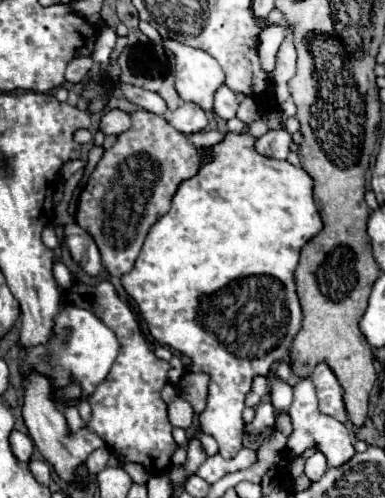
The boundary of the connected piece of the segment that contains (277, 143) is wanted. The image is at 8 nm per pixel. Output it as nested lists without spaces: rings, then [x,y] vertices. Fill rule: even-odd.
[[[278,128],[278,130],[268,130],[264,136],[260,136],[256,140],[256,148],[264,156],[286,160],[290,152],[290,142],[292,142],[292,134],[286,128]]]

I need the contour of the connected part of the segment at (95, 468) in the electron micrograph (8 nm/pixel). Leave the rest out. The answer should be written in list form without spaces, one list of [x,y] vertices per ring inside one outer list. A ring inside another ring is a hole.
[[[106,448],[94,450],[94,452],[88,456],[88,460],[86,460],[86,464],[88,464],[88,470],[90,470],[92,474],[98,474],[98,472],[102,472],[102,470],[106,468],[106,464],[108,464],[108,458],[110,458],[110,452],[108,452]]]

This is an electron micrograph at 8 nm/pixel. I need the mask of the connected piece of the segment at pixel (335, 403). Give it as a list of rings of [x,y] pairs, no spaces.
[[[318,364],[310,378],[316,386],[322,412],[334,416],[336,420],[346,422],[346,410],[344,410],[344,402],[342,402],[342,388],[340,388],[336,376],[332,374],[332,370],[326,364]]]

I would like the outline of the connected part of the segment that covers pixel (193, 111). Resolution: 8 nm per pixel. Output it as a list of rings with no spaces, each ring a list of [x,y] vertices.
[[[184,102],[182,106],[178,106],[174,112],[172,112],[172,118],[170,118],[170,124],[182,132],[182,134],[192,134],[192,132],[200,132],[206,128],[208,124],[208,118],[206,118],[206,112],[194,104],[194,102]]]

